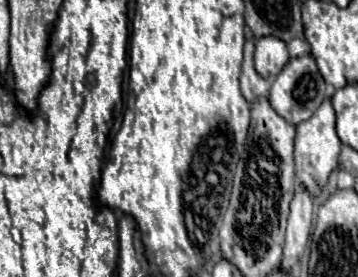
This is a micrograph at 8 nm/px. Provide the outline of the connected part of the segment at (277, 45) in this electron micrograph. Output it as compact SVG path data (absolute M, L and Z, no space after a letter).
M258 37L256 39L256 51L254 51L254 63L262 77L272 81L286 61L290 59L286 51L286 43L280 37Z

